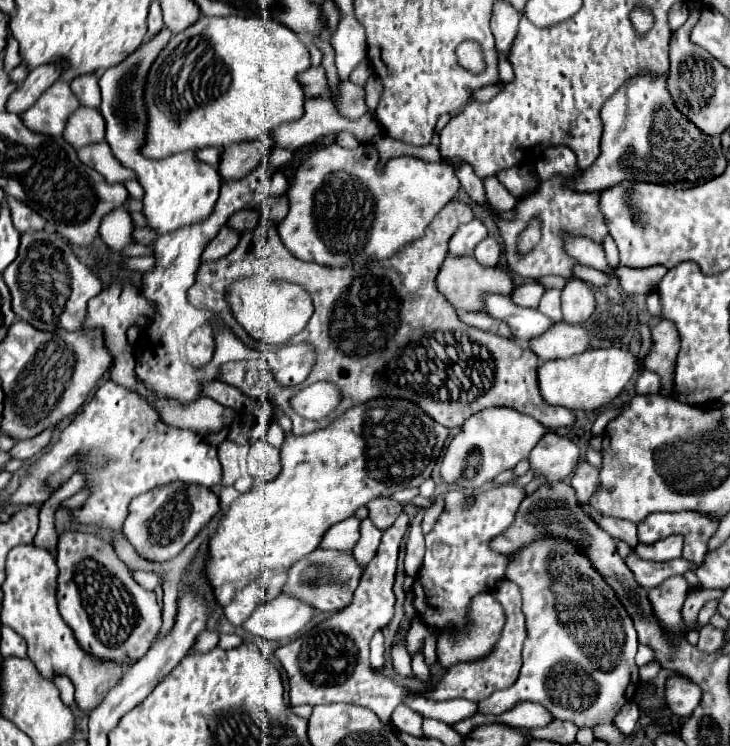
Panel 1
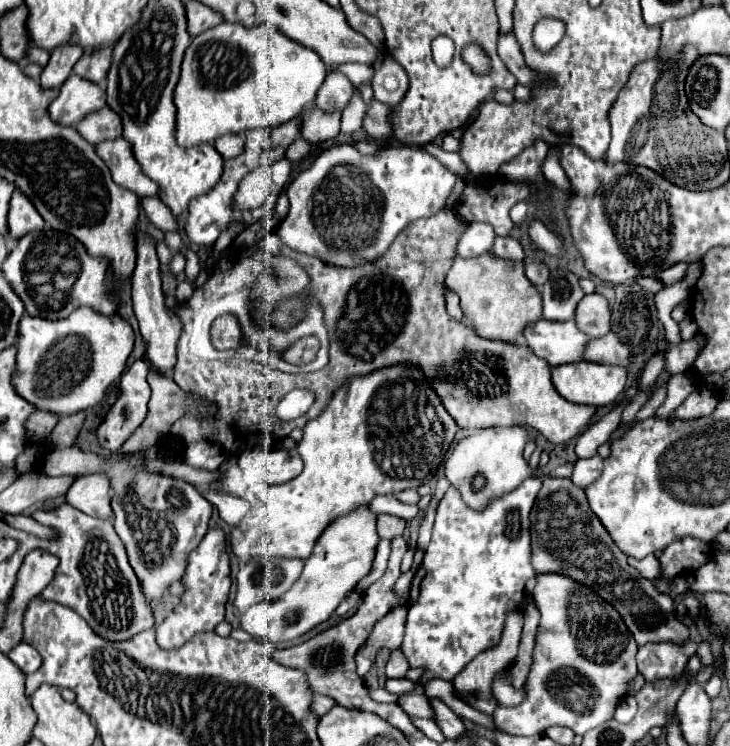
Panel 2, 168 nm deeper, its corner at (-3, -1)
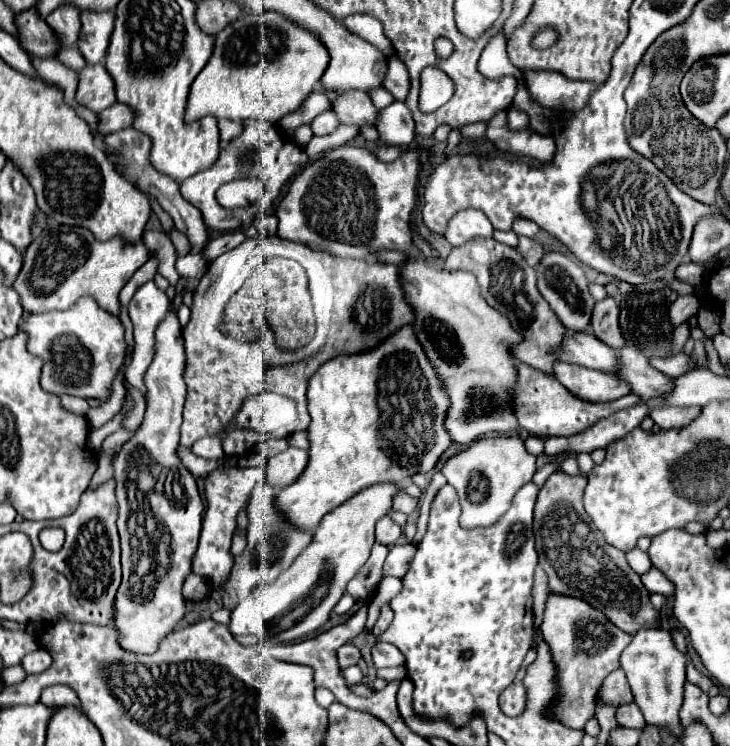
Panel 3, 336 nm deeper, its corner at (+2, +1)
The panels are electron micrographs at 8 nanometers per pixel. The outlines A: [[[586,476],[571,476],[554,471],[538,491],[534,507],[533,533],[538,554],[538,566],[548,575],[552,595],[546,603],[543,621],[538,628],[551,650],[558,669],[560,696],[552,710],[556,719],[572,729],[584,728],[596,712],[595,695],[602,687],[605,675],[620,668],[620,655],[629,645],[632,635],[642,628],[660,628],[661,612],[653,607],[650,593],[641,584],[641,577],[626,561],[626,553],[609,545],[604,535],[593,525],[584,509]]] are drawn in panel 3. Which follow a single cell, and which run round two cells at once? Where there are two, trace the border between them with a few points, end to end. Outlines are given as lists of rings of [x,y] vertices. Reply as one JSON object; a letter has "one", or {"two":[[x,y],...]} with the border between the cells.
{"A":{"two":[[552,594],[564,594],[585,600],[600,610],[618,628],[631,635]]}}

